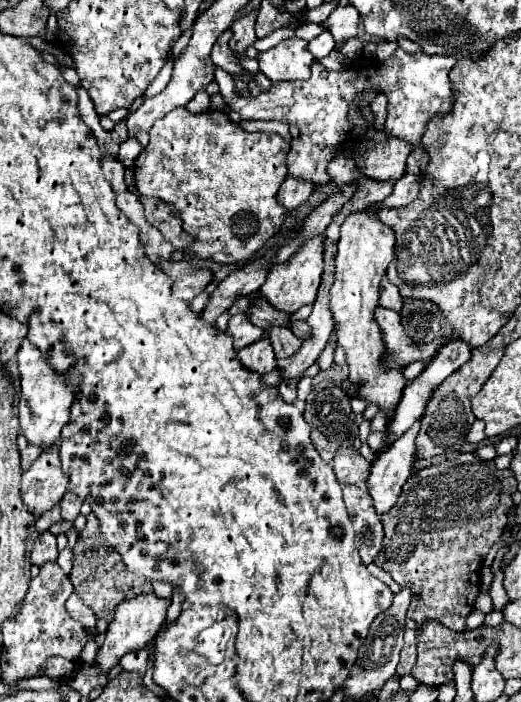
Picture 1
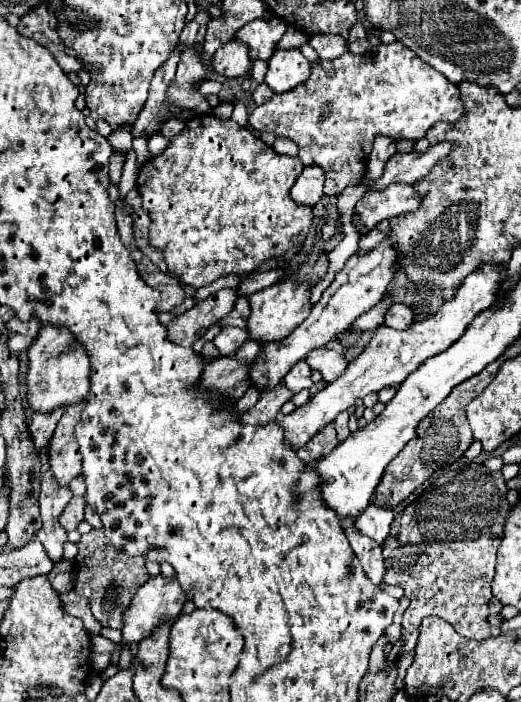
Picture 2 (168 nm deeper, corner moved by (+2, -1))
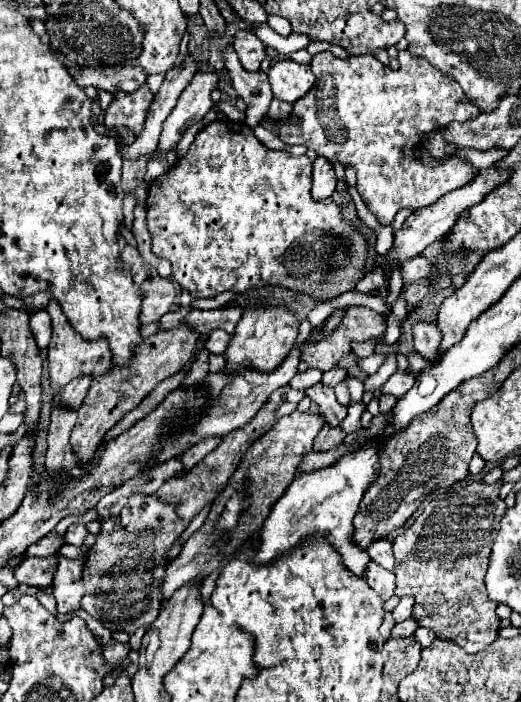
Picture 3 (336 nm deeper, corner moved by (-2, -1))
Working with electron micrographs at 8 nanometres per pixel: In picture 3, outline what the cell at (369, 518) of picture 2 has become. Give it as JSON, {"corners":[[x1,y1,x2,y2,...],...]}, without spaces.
{"corners":[[378,541,376,545,372,545,372,549,368,549,368,555,374,563,378,563,380,567,388,569,388,571,394,571,396,567,396,561,394,561,394,553,392,553,392,545,386,541]]}

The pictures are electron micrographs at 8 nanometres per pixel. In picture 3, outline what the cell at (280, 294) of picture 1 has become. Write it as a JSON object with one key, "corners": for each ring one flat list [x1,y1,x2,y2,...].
{"corners":[[248,307,242,313,242,319,236,325,236,331,232,335,232,341,224,353,226,357,226,373,236,373,236,369,248,367,256,369,262,373,270,373,280,363,284,357,288,357,290,349,294,347,298,335,298,321,292,311,286,307]]}

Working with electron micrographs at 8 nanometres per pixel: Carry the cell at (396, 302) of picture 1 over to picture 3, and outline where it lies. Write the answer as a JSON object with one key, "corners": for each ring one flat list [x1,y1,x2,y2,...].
{"corners":[[416,323,414,325,414,347,432,365,440,361,440,355,442,355,440,341,442,341,442,333,434,323]]}

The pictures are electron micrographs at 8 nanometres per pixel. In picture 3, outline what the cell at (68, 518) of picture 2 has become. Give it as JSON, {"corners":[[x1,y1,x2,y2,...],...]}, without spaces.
{"corners":[[78,523,78,525,70,525,68,531,66,531,66,535,64,535,64,543,70,543,70,545,80,547,80,545,84,543,86,535,88,535,86,525,82,525,82,523]]}

